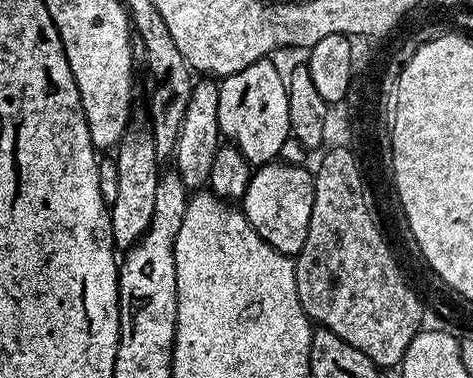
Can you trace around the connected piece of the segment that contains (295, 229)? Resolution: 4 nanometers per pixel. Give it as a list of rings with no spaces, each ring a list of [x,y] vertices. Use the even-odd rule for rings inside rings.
[[[272,162],[258,165],[252,171],[249,190],[245,190],[241,201],[241,210],[249,218],[253,230],[257,230],[269,246],[292,258],[298,256],[301,246],[305,246],[305,234],[309,234],[309,214],[313,214],[315,177],[306,170],[302,164]]]

